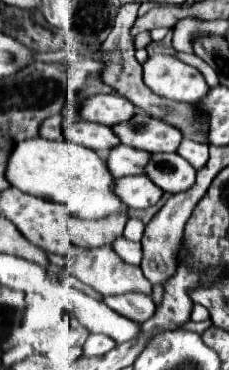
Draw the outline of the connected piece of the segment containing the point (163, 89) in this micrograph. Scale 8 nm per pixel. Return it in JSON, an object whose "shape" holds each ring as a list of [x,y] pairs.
{"shape":[[[152,54],[144,64],[144,84],[158,96],[180,102],[200,102],[210,86],[200,70],[170,54]]]}

